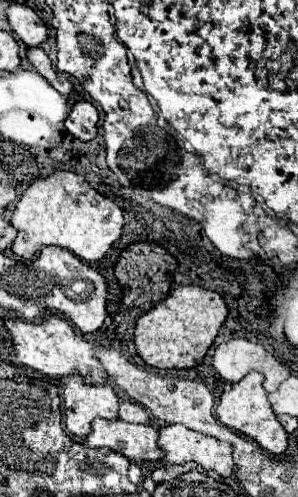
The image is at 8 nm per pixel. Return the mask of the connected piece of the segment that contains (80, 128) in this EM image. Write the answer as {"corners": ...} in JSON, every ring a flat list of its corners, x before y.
{"corners":[[75,102,71,114,65,120,65,128,69,134,79,138,81,142,89,142,97,134,97,122,99,122,99,112,93,104]]}

